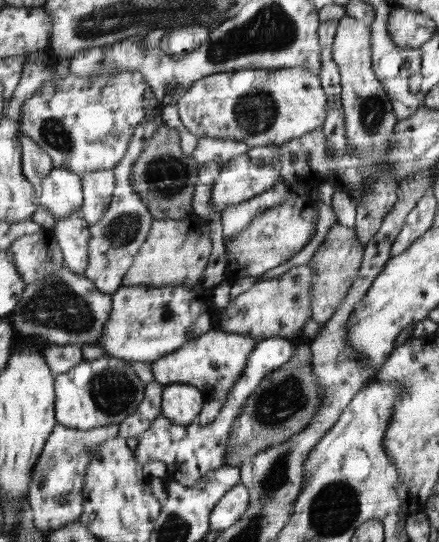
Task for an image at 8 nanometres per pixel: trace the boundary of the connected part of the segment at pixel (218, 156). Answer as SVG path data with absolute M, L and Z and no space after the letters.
M197 137L193 158L198 164L211 161L223 165L229 160L245 155L248 151L250 151L249 146L235 140Z

